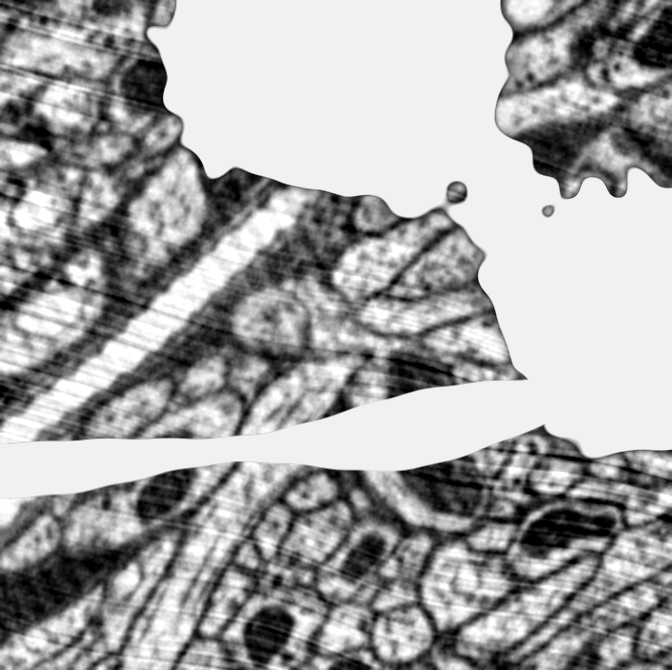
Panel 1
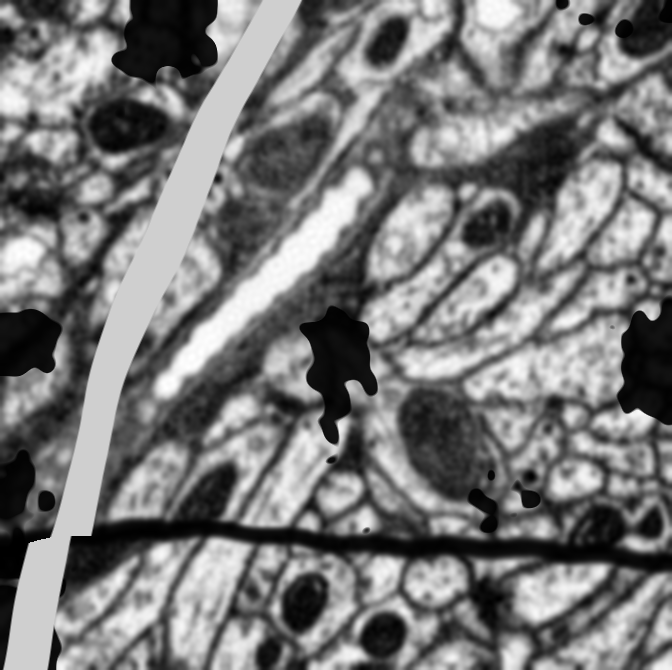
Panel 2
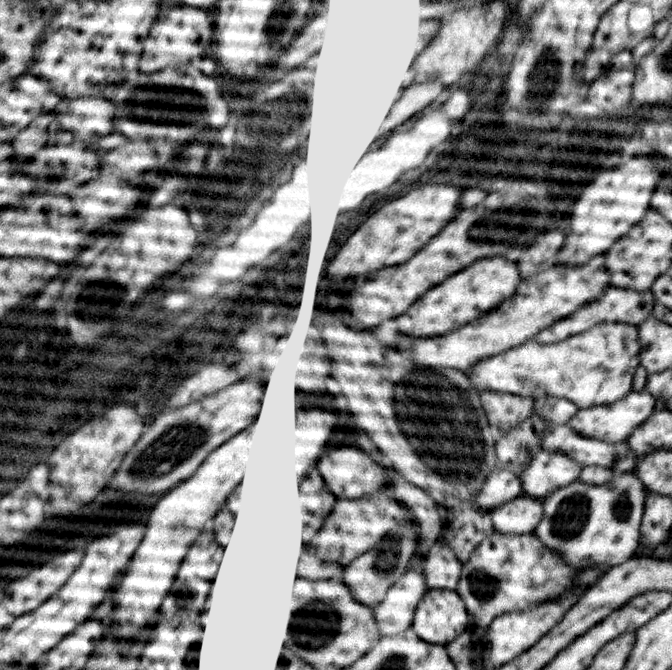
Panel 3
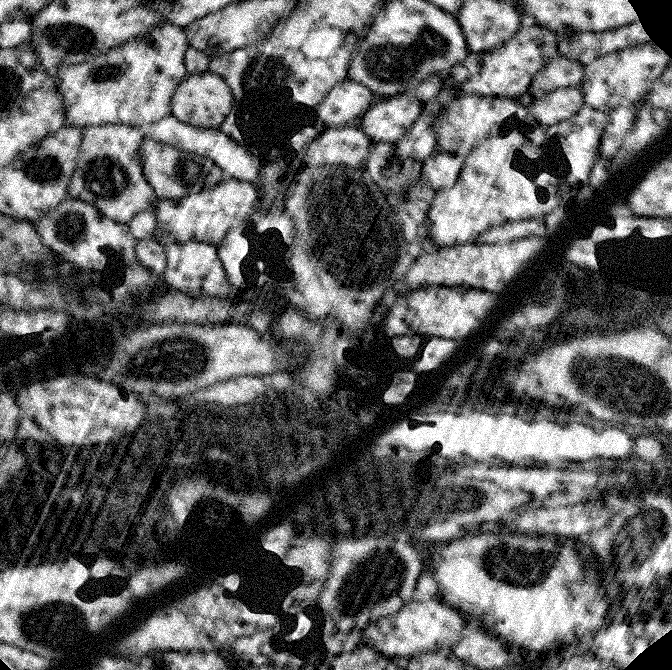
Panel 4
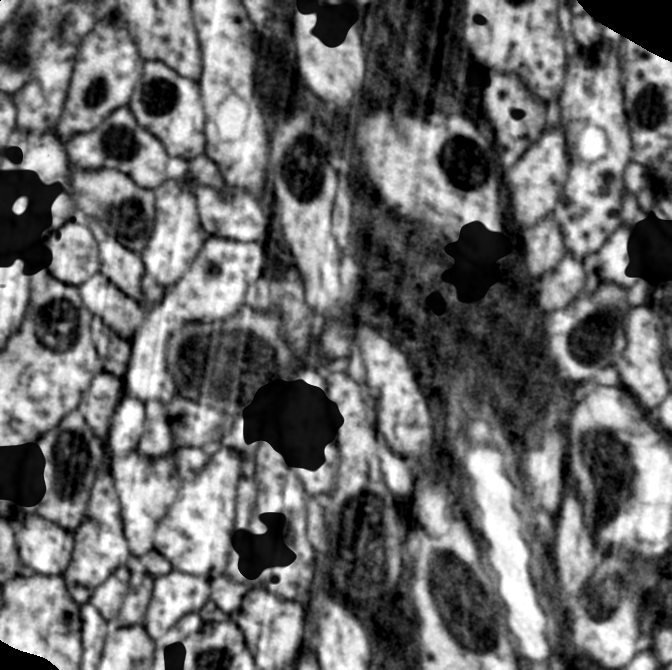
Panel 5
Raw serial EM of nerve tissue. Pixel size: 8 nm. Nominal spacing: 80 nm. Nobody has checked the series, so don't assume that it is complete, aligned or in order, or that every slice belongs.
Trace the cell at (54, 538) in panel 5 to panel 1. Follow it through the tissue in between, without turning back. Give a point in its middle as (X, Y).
(650, 464)

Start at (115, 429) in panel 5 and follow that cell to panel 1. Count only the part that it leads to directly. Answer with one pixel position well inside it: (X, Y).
(552, 478)

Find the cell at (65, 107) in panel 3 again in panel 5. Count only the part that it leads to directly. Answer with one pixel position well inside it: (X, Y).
(618, 263)

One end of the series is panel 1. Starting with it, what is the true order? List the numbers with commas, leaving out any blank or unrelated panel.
1, 2, 3, 4, 5

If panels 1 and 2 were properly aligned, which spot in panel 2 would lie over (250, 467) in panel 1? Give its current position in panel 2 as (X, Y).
(275, 482)

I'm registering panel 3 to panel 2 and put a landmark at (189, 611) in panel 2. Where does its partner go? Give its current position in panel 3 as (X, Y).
(125, 607)

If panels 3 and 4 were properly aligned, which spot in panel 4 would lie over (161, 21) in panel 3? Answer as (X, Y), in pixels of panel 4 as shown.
(419, 661)

